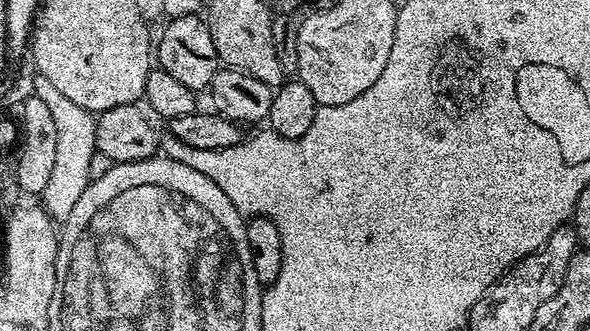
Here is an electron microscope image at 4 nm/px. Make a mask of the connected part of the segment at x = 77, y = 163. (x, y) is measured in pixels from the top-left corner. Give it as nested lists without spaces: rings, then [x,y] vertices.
[[[40,76],[34,79],[33,97],[44,100],[52,121],[56,124],[56,156],[52,159],[52,177],[40,195],[41,205],[50,213],[55,223],[65,222],[68,212],[72,212],[76,200],[84,196],[84,188],[90,185],[88,164],[96,149],[96,118],[80,104],[72,104],[53,84],[48,84]]]

